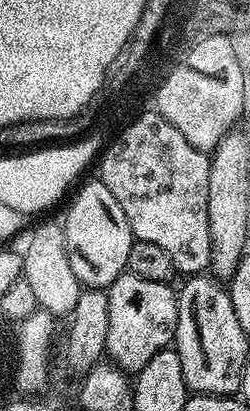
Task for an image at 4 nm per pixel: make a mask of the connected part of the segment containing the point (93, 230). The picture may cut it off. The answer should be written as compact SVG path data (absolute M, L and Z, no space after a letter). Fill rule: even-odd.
M102 179L91 180L75 197L70 197L71 205L67 208L67 217L61 220L65 242L67 243L67 253L69 254L69 266L73 266L73 274L77 274L80 285L83 288L101 288L107 290L112 282L127 271L129 262L129 250L133 243L129 218L125 218L125 210L121 210L121 205L117 203L117 198L113 198L109 186L103 184Z

